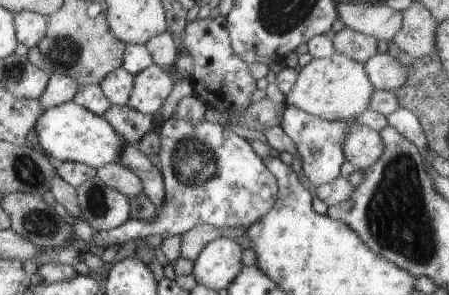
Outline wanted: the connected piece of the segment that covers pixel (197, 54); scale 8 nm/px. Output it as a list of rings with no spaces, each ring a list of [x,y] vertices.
[[[208,17],[195,19],[186,23],[183,37],[179,46],[193,58],[193,73],[190,80],[193,85],[194,95],[208,108],[225,111],[228,117],[241,117],[243,111],[251,105],[253,93],[257,89],[257,80],[249,71],[250,63],[245,63],[231,45],[225,17]]]

